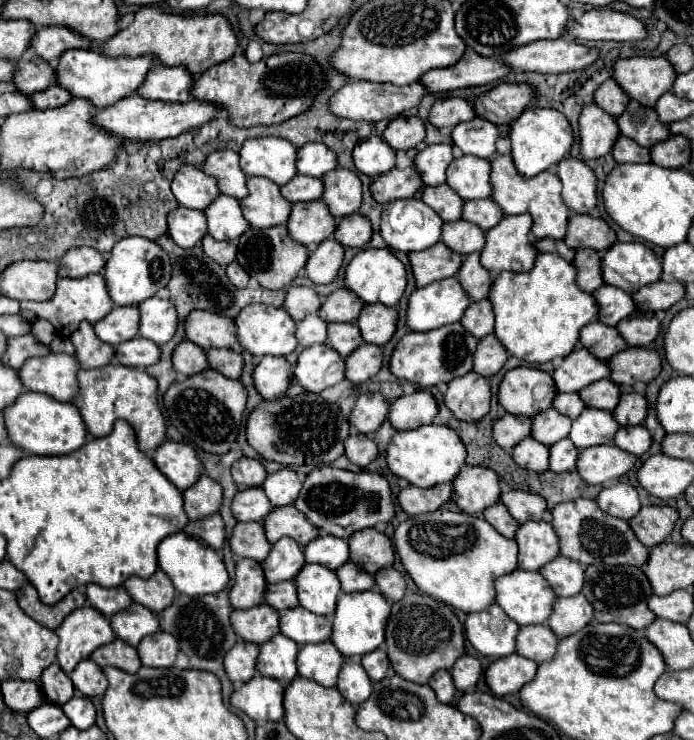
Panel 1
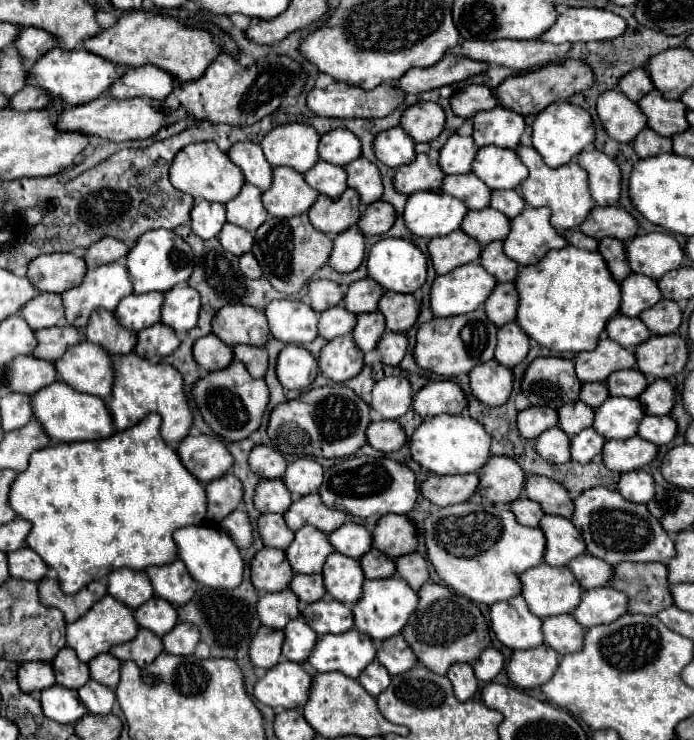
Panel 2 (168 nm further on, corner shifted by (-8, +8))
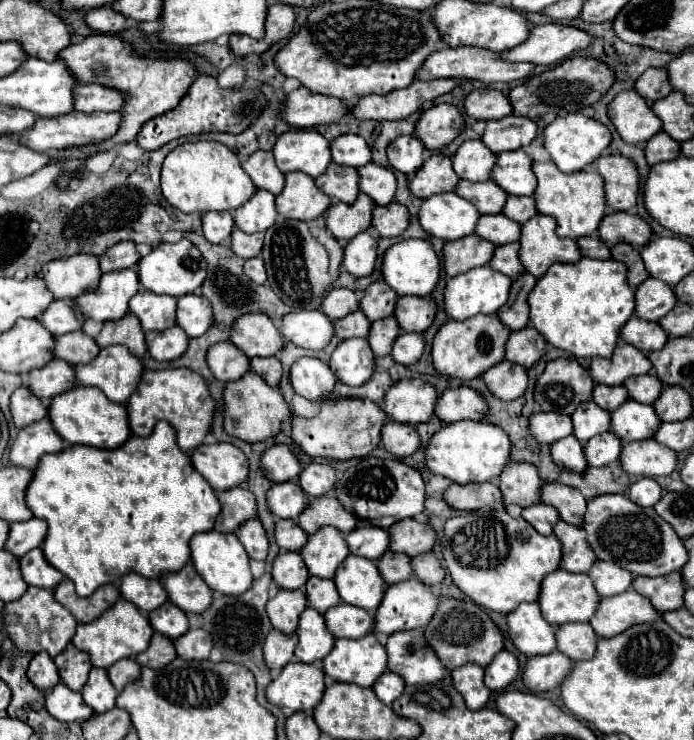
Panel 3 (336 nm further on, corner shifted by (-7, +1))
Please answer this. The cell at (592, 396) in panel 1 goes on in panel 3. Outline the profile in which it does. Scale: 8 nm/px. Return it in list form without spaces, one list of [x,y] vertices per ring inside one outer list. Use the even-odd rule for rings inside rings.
[[[646,373],[640,377],[630,377],[630,379],[626,379],[624,387],[626,387],[630,399],[648,403],[648,405],[654,403],[662,391],[662,383],[652,373]]]

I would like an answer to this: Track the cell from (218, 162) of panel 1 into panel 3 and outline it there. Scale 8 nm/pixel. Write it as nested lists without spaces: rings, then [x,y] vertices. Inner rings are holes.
[[[256,151],[242,161],[242,169],[248,173],[258,189],[266,189],[274,195],[284,189],[284,173],[276,167],[274,155],[270,151]]]

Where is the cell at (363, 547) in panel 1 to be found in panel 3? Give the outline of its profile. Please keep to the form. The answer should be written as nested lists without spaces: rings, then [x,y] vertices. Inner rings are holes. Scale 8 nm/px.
[[[404,519],[390,527],[390,551],[394,553],[404,553],[410,557],[428,553],[434,539],[434,529],[428,523],[418,523],[414,519]]]

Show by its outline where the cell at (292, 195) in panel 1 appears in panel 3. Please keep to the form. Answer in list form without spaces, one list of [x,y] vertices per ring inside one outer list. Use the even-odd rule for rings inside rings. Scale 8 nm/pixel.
[[[330,163],[326,173],[316,177],[316,187],[322,193],[330,195],[332,201],[342,201],[342,203],[354,203],[356,195],[360,193],[356,169],[338,163]]]

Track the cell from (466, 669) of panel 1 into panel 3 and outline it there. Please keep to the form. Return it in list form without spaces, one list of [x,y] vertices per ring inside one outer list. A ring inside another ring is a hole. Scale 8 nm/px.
[[[500,651],[494,661],[484,669],[484,681],[490,691],[502,691],[518,675],[518,661],[512,653]]]

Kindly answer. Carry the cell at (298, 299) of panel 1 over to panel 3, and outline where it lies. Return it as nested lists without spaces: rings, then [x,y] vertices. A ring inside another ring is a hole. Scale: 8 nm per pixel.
[[[330,289],[322,301],[322,313],[330,319],[340,319],[352,311],[358,311],[358,297],[350,289]]]

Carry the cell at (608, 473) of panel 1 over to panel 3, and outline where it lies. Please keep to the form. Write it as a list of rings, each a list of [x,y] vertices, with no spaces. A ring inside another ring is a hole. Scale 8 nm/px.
[[[654,439],[626,443],[622,447],[620,465],[628,475],[638,477],[660,477],[670,475],[676,467],[676,453]]]

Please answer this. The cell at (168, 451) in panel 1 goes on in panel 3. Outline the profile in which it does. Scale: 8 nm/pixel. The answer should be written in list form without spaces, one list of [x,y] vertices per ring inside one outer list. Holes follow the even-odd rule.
[[[232,443],[200,445],[190,455],[194,469],[210,483],[214,491],[226,491],[246,481],[248,459]]]

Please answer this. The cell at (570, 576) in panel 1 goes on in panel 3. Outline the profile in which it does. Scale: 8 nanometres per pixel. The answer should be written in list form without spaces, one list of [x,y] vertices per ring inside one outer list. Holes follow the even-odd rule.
[[[594,561],[588,575],[600,597],[622,593],[620,589],[628,589],[634,579],[630,571],[624,571],[618,565],[608,563],[608,561]]]

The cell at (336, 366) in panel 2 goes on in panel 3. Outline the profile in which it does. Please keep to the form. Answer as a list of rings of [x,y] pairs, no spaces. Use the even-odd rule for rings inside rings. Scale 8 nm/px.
[[[366,339],[342,341],[330,357],[330,369],[346,385],[362,385],[374,373],[374,353]]]

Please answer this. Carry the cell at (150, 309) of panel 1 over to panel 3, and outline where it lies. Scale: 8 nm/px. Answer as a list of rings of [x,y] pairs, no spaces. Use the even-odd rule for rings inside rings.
[[[188,293],[178,297],[178,309],[176,309],[176,325],[182,327],[182,331],[188,337],[200,337],[206,333],[206,329],[212,325],[212,307],[206,297],[198,293]]]

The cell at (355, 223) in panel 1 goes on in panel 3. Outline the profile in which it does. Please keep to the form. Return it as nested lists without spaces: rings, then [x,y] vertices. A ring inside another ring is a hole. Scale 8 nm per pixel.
[[[394,201],[384,207],[374,207],[372,227],[380,233],[380,237],[394,237],[394,235],[404,233],[404,229],[408,227],[406,207]]]

